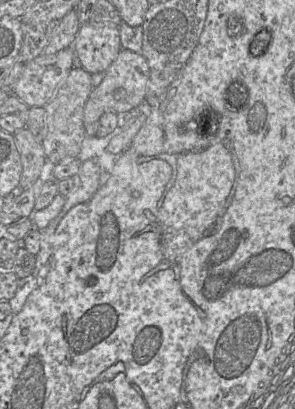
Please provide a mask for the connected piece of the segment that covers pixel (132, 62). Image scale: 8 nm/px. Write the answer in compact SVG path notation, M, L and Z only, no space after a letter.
M122 48L104 73L101 84L92 89L84 107L83 121L87 137L96 135L99 119L104 113L126 114L145 101L150 69L142 54Z

